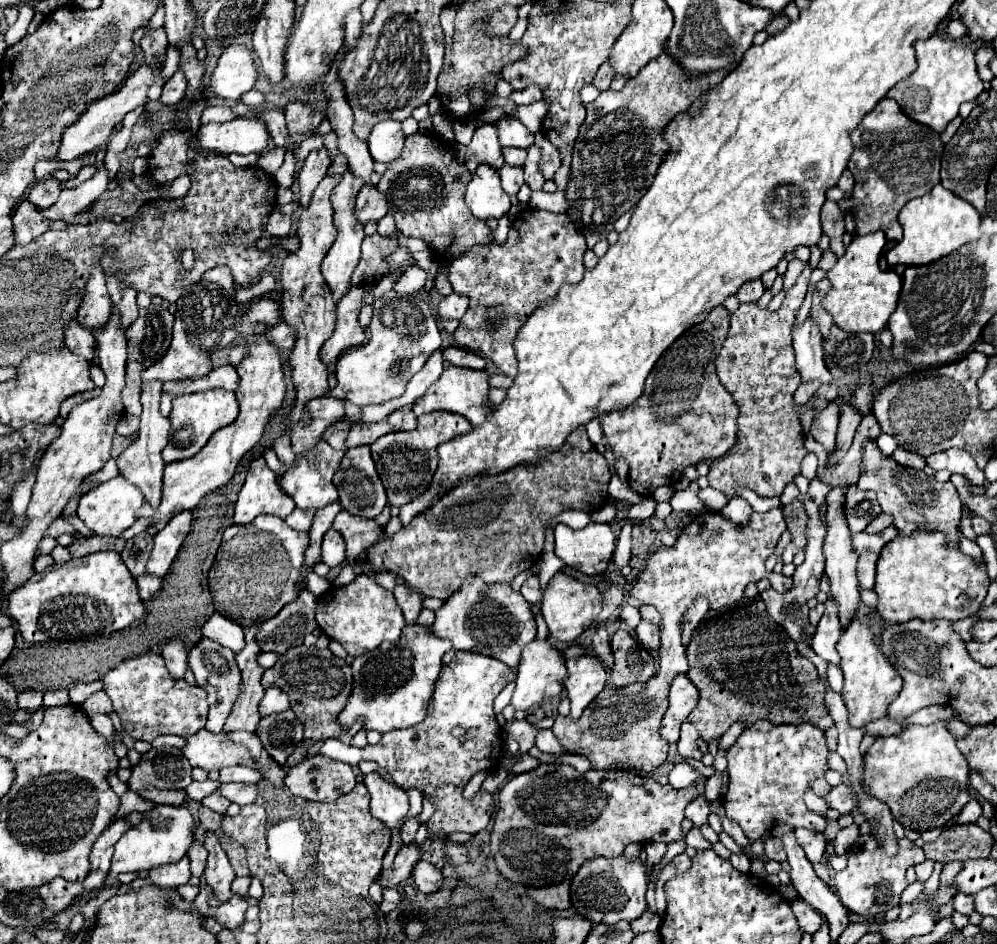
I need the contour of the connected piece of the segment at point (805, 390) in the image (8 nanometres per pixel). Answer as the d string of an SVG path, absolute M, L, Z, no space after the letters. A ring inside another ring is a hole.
M805 382L805 384L801 384L799 388L797 388L797 392L795 392L795 402L797 404L807 404L809 400L811 400L811 396L815 394L815 390L819 388L819 382Z

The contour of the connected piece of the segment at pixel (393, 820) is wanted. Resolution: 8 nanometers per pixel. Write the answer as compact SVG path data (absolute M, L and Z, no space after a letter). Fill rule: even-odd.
M369 772L363 778L363 784L371 794L371 814L389 828L393 828L409 812L407 792L381 778L379 772Z

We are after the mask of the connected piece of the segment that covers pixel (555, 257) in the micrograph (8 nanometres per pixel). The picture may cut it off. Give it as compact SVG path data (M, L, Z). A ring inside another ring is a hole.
M527 208L511 224L505 244L491 242L485 248L473 248L467 256L453 260L449 282L457 294L467 294L471 304L455 330L455 342L479 356L489 358L503 374L515 378L517 362L513 340L525 320L557 296L561 284L579 284L585 268L581 264L587 250L586 239L573 220L565 214L553 214Z

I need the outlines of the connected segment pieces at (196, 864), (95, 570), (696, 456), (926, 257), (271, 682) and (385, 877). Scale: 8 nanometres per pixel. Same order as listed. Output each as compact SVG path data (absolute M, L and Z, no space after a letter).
M193 842L193 846L189 848L187 856L193 862L193 872L191 874L197 876L197 878L201 878L203 872L205 872L205 864L207 864L207 850L199 842Z
M95 552L65 564L53 564L45 572L35 574L9 596L9 614L17 620L19 630L27 642L69 642L107 636L131 626L145 612L137 592L137 582L123 564L117 552Z
M723 306L711 310L709 318L693 328L689 328L681 338L677 338L657 360L655 368L645 380L643 394L629 404L625 410L615 410L605 414L601 428L605 428L605 438L615 456L629 462L629 488L635 490L653 490L659 486L673 486L681 480L683 470L701 460L713 460L723 456L733 444L737 434L737 406L731 400L731 394L721 386L715 374L715 356L719 354L729 332L729 312Z
M937 184L933 188L933 192L911 200L899 212L899 224L903 228L903 240L887 252L887 256L885 256L887 264L889 266L897 266L897 264L923 266L923 264L935 262L935 260L955 252L963 244L977 240L981 236L979 234L979 222L981 222L981 218L969 202L961 200L959 196L955 196L953 192L949 192L941 184Z
M305 644L289 648L283 658L269 670L265 670L263 688L277 686L291 698L291 708L295 710L297 722L303 726L303 740L311 746L313 742L327 740L327 738L339 738L347 732L341 732L341 726L337 724L337 716L341 708L345 708L351 690L353 690L353 672L351 666L337 658L329 648L307 648Z
M405 844L405 846L397 852L397 856L395 856L395 860L393 860L393 866L391 866L387 872L381 872L381 874L377 876L379 886L381 886L381 888L395 888L397 884L405 882L405 880L411 876L415 864L419 862L419 856L421 856L421 848L419 848L419 846Z

